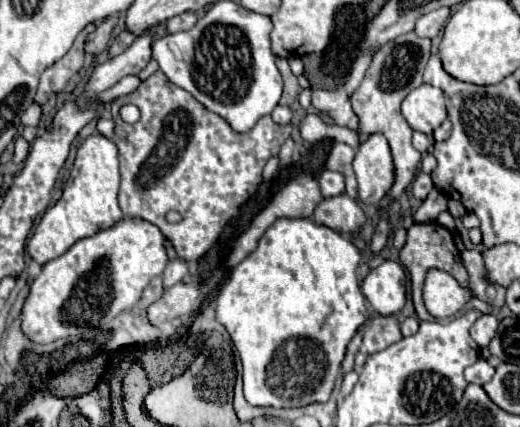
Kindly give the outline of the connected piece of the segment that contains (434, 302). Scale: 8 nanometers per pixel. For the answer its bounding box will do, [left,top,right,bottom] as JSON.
[424,270,470,318]

